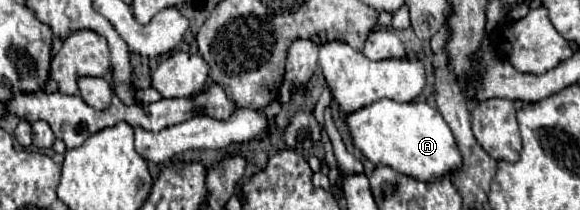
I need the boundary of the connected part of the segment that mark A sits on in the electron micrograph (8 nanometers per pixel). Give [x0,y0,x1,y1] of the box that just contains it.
[344,98,462,180]

